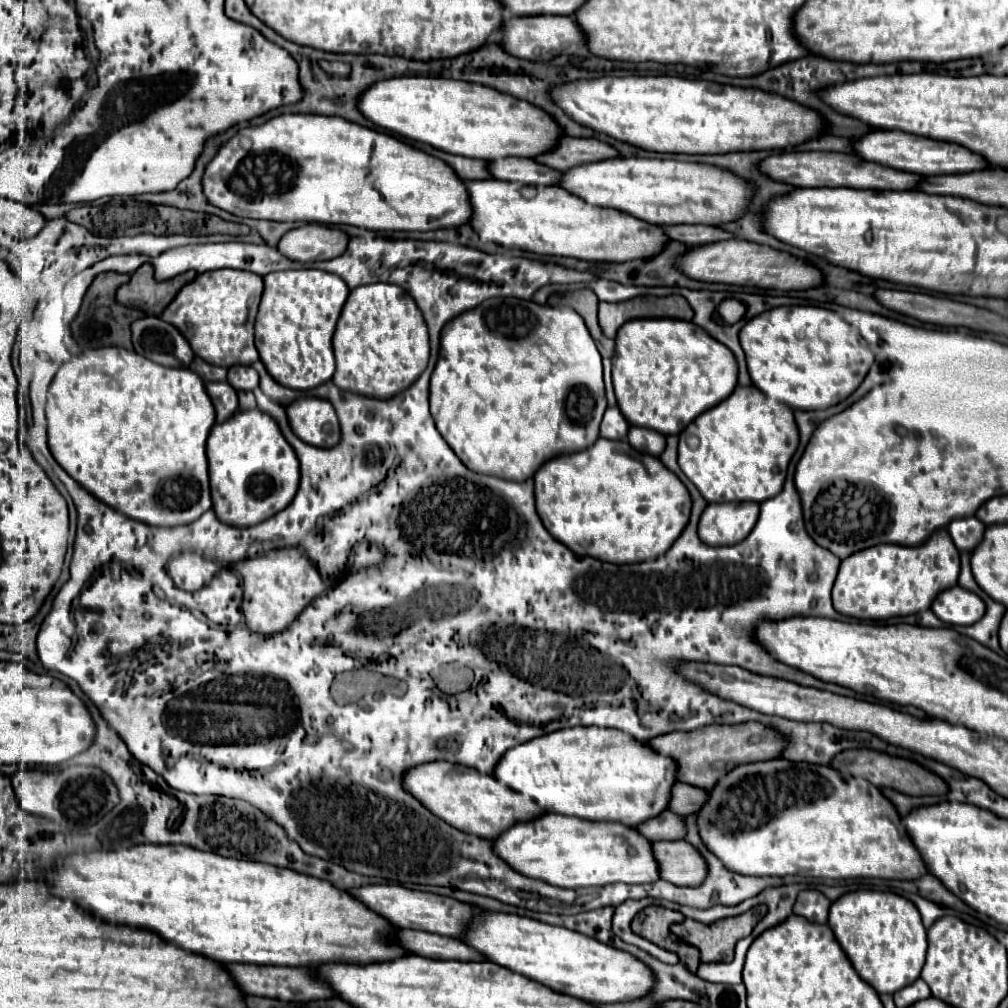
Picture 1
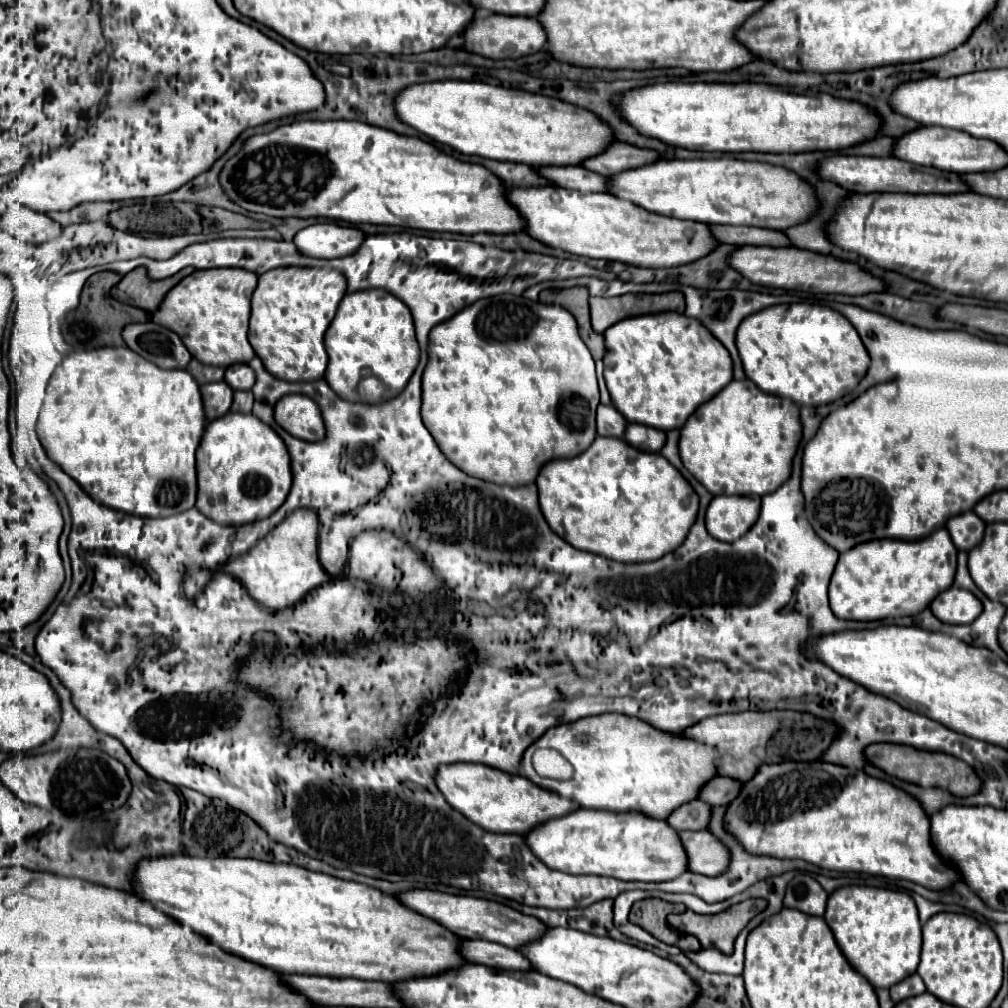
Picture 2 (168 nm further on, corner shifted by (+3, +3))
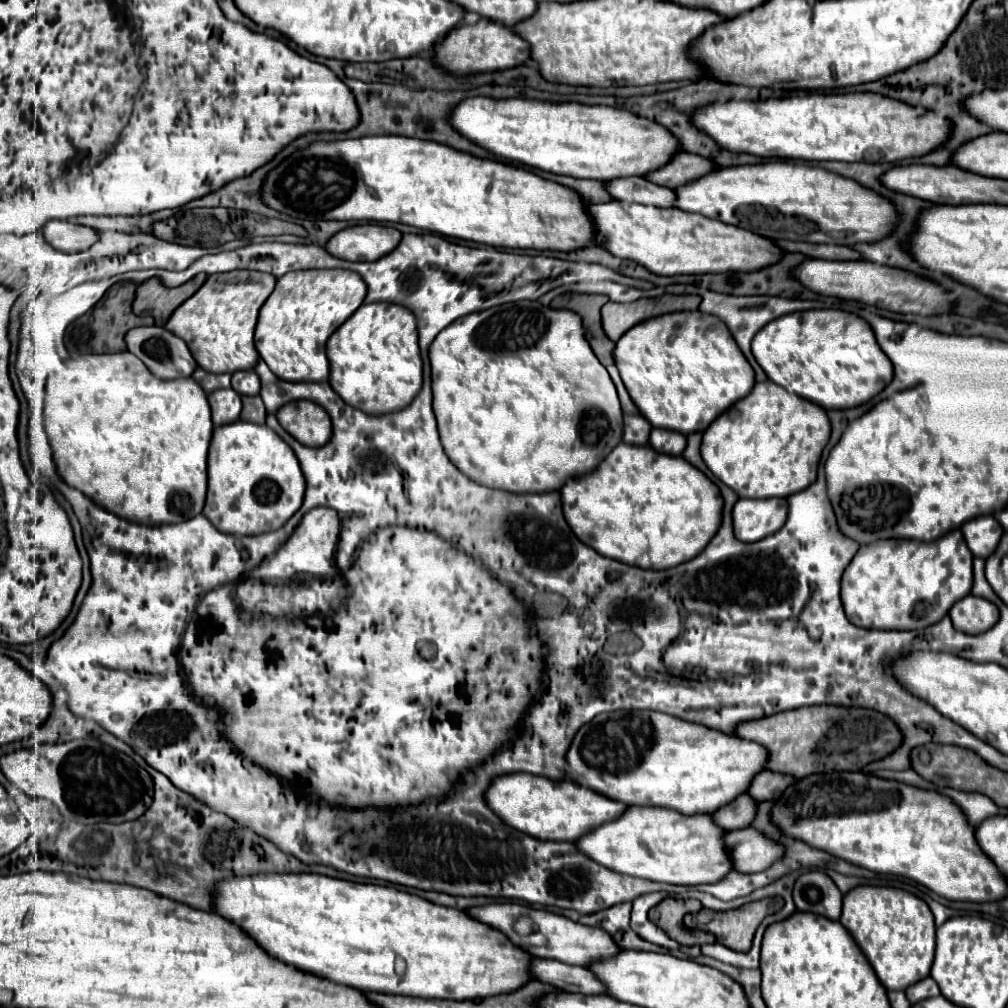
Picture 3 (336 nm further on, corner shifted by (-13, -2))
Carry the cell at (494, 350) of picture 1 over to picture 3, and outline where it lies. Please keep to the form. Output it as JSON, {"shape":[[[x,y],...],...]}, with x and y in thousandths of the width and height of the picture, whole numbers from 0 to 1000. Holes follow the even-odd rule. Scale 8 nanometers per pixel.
{"shape":[[[516,299],[494,303],[482,309],[474,309],[462,314],[456,314],[452,320],[446,320],[440,328],[435,330],[431,342],[427,342],[427,362],[431,360],[429,388],[431,388],[431,410],[437,420],[437,436],[444,455],[468,477],[498,485],[506,489],[542,489],[556,487],[565,473],[575,473],[587,469],[599,453],[617,438],[619,430],[619,410],[615,406],[611,384],[601,368],[601,364],[591,356],[583,338],[579,336],[579,326],[575,324],[575,314],[563,307],[546,307],[534,299]]]}

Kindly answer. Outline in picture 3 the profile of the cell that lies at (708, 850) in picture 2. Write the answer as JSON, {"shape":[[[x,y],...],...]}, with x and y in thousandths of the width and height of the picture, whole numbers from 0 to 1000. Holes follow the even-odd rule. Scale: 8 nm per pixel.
{"shape":[[[748,820],[720,826],[720,838],[728,852],[728,862],[736,866],[752,866],[778,850],[778,840]]]}

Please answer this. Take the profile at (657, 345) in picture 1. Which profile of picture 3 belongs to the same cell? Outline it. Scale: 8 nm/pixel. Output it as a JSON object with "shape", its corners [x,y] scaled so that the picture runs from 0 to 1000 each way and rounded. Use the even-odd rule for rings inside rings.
{"shape":[[[673,309],[633,320],[613,336],[609,356],[627,398],[647,424],[659,424],[679,432],[700,428],[712,412],[716,412],[732,396],[738,396],[748,384],[748,366],[730,342],[722,324],[714,320],[712,314],[696,309]]]}

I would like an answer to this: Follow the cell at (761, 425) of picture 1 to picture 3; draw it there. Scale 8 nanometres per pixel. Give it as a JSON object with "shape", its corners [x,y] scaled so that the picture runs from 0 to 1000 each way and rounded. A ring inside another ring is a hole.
{"shape":[[[758,378],[750,380],[744,392],[728,400],[698,428],[696,455],[734,493],[784,493],[810,477],[812,457],[823,428],[819,406]]]}

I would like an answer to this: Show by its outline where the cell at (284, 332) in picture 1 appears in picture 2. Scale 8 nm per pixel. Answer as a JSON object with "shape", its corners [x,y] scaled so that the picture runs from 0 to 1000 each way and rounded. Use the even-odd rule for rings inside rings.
{"shape":[[[284,264],[262,270],[250,294],[246,337],[260,355],[262,365],[284,379],[306,379],[321,375],[325,351],[321,331],[343,292],[341,274],[329,266]]]}

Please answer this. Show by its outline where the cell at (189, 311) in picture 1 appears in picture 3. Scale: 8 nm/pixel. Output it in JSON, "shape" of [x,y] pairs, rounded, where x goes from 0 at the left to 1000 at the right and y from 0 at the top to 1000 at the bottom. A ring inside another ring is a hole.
{"shape":[[[228,269],[214,271],[181,301],[165,320],[165,326],[183,336],[196,364],[210,370],[232,370],[240,366],[252,366],[256,360],[256,348],[252,344],[252,324],[256,309],[272,289],[274,275],[256,269]]]}

